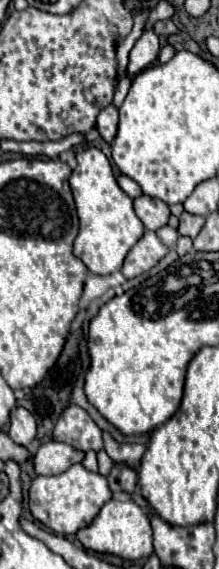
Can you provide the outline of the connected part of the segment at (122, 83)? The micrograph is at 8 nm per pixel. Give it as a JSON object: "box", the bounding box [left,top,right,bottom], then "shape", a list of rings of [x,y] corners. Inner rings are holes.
{"box":[112,76,131,108],"shape":[[[124,76],[120,79],[112,101],[112,104],[115,105],[117,108],[122,105],[130,86],[131,80],[127,76]]]}

